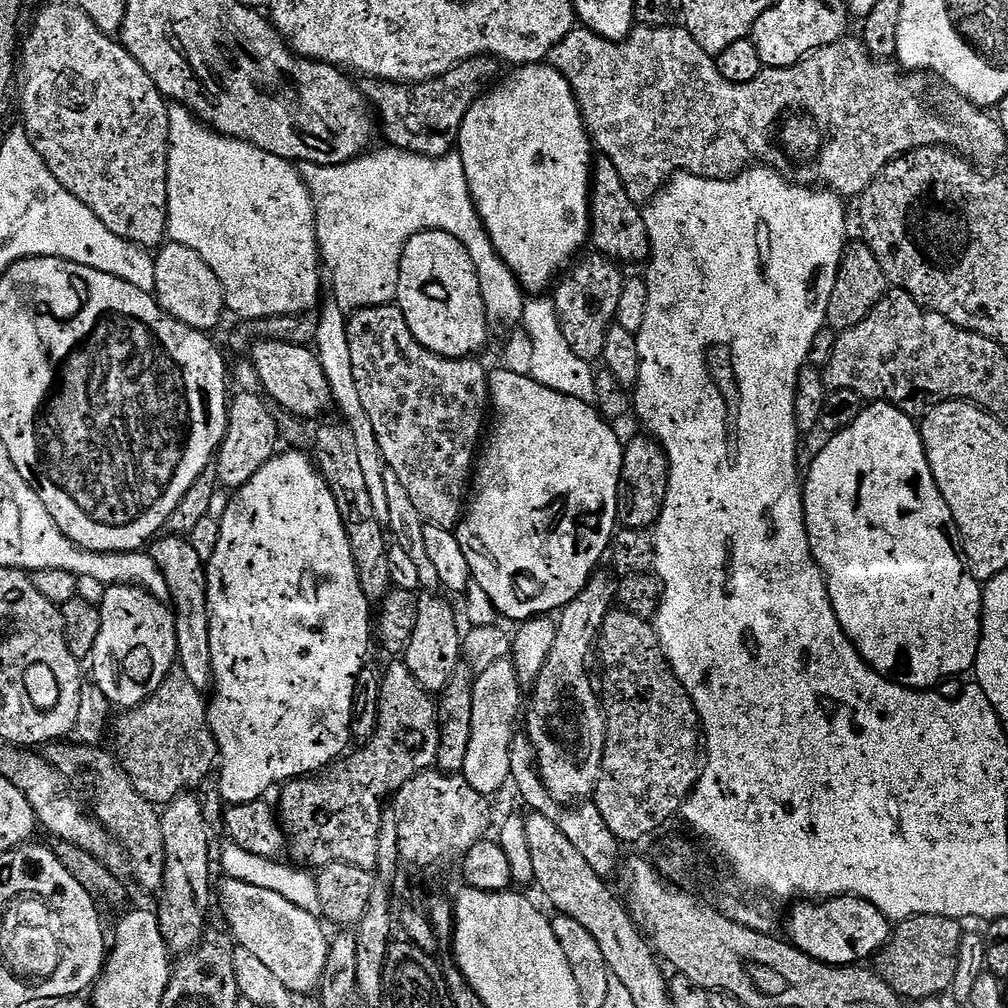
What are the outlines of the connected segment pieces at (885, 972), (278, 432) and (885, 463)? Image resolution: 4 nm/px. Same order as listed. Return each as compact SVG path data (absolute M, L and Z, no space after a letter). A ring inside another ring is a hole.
M911 916L895 925L894 931L888 938L887 944L880 949L874 960L874 970L905 1001L919 1002L940 998L951 989L954 974L958 970L958 946L966 934L961 921L951 920L945 916Z
M237 391L231 397L228 405L228 429L214 461L217 481L223 487L225 484L229 490L241 488L243 484L250 482L250 478L254 478L254 474L258 474L258 470L262 470L262 466L266 466L266 462L277 455L276 443L282 437L282 428L278 420L276 424L271 410L273 411L265 397L255 392Z
M872 402L865 407L862 414L858 414L858 419L853 424L846 426L846 430L829 435L827 440L828 445L816 452L813 466L802 480L804 525L812 556L816 560L816 565L822 570L832 609L846 638L850 638L850 642L856 647L861 658L878 675L886 677L887 680L893 680L895 684L901 684L903 688L932 690L946 680L963 677L963 672L971 673L980 645L984 593L981 581L975 580L968 571L968 565L954 539L956 523L950 514L950 506L946 506L946 498L942 498L942 490L938 490L938 482L934 482L934 474L926 458L926 450L917 421L892 404Z

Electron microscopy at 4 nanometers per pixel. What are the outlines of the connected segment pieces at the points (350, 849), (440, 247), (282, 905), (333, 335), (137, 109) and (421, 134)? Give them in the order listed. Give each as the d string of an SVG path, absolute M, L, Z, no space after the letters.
M392 662L392 665L382 672L380 713L374 738L370 738L368 744L357 747L357 752L349 760L341 759L332 770L336 772L329 771L319 778L290 780L279 789L278 819L284 830L290 856L292 852L291 859L297 865L307 866L312 870L325 868L327 864L337 864L339 860L346 860L359 868L375 869L378 862L380 820L386 811L384 799L387 796L389 799L390 794L395 793L410 777L429 771L436 763L439 745L438 704L433 693L427 692L418 682L418 678L410 674L407 664Z
M419 232L406 242L402 262L398 270L398 294L395 303L406 318L406 326L410 326L410 334L426 350L450 360L462 360L477 355L476 351L488 340L490 329L489 313L484 311L484 299L480 293L478 274L474 270L474 262L470 254L466 254L466 246L445 232Z
M227 878L221 881L218 884L220 908L233 941L256 955L293 994L315 993L326 970L330 945L330 936L324 933L325 925L313 913L294 906L294 902L286 902L274 890L262 890L259 886L250 886L250 882Z
M328 300L318 312L317 320L318 334L313 340L314 350L319 358L319 364L326 374L327 384L331 388L333 405L337 406L339 414L354 434L359 461L363 469L368 492L372 501L376 520L382 527L387 528L390 524L390 509L387 506L385 474L388 471L387 464L384 462L384 455L381 447L378 446L377 435L370 423L370 418L366 415L366 410L362 407L362 400L358 395L358 388L354 383L353 366L351 365L350 342L348 332L348 316L341 310L341 307L334 300Z
M48 2L45 3L45 8L42 8L35 13L37 16L33 18L32 25L29 28L27 25L26 35L23 37L22 47L18 52L18 76L19 79L24 79L24 89L20 92L20 112L24 115L22 127L28 133L34 150L38 150L38 154L42 154L50 174L54 174L54 178L58 178L58 182L62 182L62 186L66 186L66 190L70 190L70 194L74 194L74 198L78 198L83 204L90 206L90 210L94 210L94 214L98 214L98 218L104 223L106 230L118 234L118 238L129 240L130 243L136 244L142 249L159 249L165 243L168 234L169 101L160 93L158 86L154 86L150 74L146 74L146 70L142 70L142 66L138 66L136 59L124 49L124 45L120 43L119 39L98 30L98 26L94 26L94 22L79 6L72 5L71 8L71 3L68 2L62 5Z
M476 56L473 60L464 60L456 68L451 68L446 74L435 80L423 82L393 82L368 78L363 81L362 91L365 100L374 109L375 115L384 123L384 136L389 145L413 152L419 156L447 156L453 151L460 135L460 127L470 110L470 106L497 79L497 61L490 56Z

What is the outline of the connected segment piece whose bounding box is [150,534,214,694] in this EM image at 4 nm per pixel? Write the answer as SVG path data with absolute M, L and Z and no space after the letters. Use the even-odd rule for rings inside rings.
M175 534L164 535L151 541L150 555L154 558L154 562L158 562L158 570L162 570L166 578L170 604L174 609L178 667L187 674L190 683L197 690L208 694L213 691L214 681L210 658L210 614L208 613L206 561L198 558L198 553L194 551L194 546L190 546L187 538Z

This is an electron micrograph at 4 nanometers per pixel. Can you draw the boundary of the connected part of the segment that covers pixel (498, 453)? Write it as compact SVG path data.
M503 366L497 367L497 372L489 371L488 398L491 415L493 417L496 415L496 421L493 424L491 421L490 435L487 437L486 447L479 457L478 467L474 472L474 491L471 493L470 503L454 531L462 546L462 554L466 554L466 562L472 571L472 580L478 586L482 586L486 594L490 594L490 602L494 602L497 613L503 619L505 616L508 620L523 622L533 618L544 618L549 614L559 613L581 592L588 579L592 577L592 573L601 567L600 559L603 556L605 559L613 537L618 532L616 515L618 514L620 471L624 461L624 444L616 437L616 432L612 429L615 427L601 417L593 405L580 402L577 398L567 397L566 394L560 394L557 390L548 389L533 380L531 375L514 374Z

